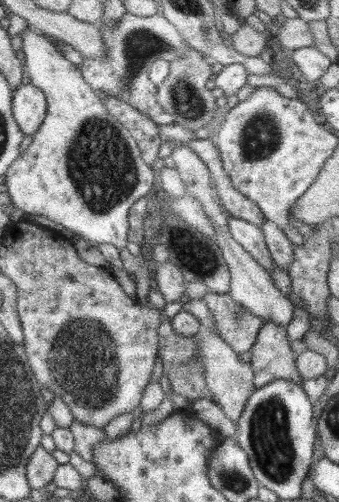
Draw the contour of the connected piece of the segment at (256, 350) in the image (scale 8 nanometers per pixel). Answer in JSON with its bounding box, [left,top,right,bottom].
[249,321,304,389]

